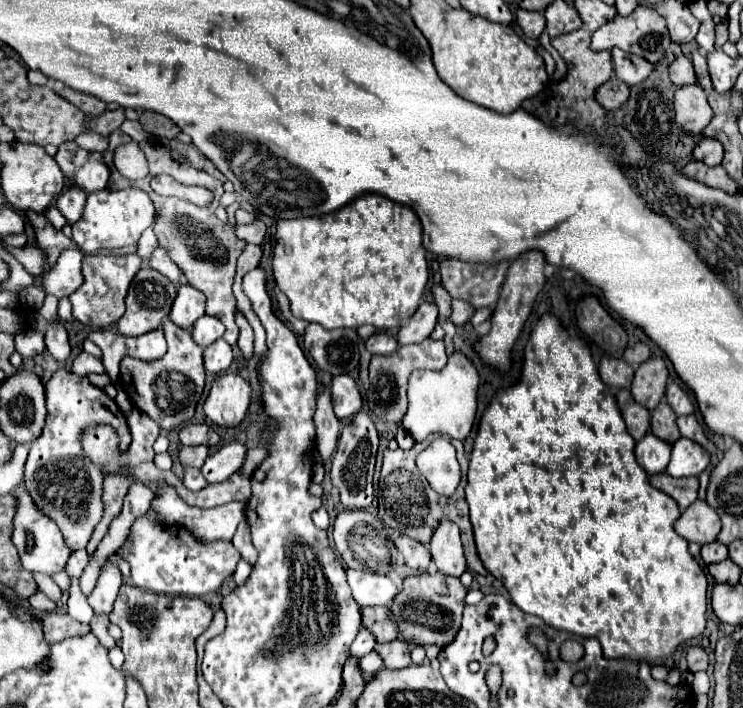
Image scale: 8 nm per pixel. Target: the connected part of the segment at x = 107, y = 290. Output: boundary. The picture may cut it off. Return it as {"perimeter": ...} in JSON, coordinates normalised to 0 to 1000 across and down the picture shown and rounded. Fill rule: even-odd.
{"perimeter":[[[174,357],[174,360],[166,360],[166,363],[155,363],[155,360],[114,363],[112,366],[112,391],[114,391],[114,400],[98,417],[93,417],[93,425],[98,431],[98,448],[104,453],[120,459],[120,462],[128,462],[128,465],[139,465],[144,459],[152,459],[166,445],[166,439],[168,439],[168,417],[171,417],[174,400],[182,391],[182,386],[187,383],[187,377],[190,377],[190,363],[184,357]],[[139,417],[149,419],[149,431],[141,434],[139,439],[128,442],[122,436],[120,422],[122,419],[139,419]]]}

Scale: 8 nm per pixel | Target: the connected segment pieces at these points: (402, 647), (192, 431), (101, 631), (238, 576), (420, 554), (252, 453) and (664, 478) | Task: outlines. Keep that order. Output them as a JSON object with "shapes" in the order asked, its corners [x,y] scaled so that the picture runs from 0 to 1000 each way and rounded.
{"shapes":[[[[532,903],[526,908],[505,914],[505,919],[515,928],[515,936],[524,945],[540,945],[540,942],[548,942],[553,936],[553,931],[550,931],[550,911],[542,908],[542,905]]],[[[254,597],[241,609],[244,629],[279,629],[281,634],[292,631],[297,617],[292,609],[279,597]]],[[[125,869],[125,877],[120,883],[122,883],[122,894],[133,903],[133,908],[139,908],[139,914],[149,917],[155,911],[155,903],[144,894],[144,883],[147,883],[144,874],[133,874],[131,869]]],[[[324,787],[324,792],[319,795],[319,806],[316,806],[316,812],[314,812],[316,823],[319,823],[319,826],[322,826],[322,823],[327,823],[327,821],[335,815],[335,809],[338,809],[338,798],[335,798],[335,792],[332,792],[332,790],[327,790],[327,787]]],[[[545,756],[532,764],[532,773],[537,775],[537,781],[542,781],[548,801],[553,801],[553,804],[559,804],[564,809],[575,806],[575,801],[580,795],[580,784],[577,784],[575,773],[569,773],[564,764],[556,764],[556,761],[545,758]]],[[[343,631],[343,634],[335,634],[332,637],[332,648],[330,648],[330,657],[324,660],[324,668],[330,671],[338,671],[343,665],[343,660],[349,660],[349,651],[354,651],[354,645],[359,643],[359,634],[357,631]]],[[[884,668],[876,671],[876,685],[887,688],[892,696],[906,702],[917,722],[922,722],[935,705],[938,705],[938,691],[941,691],[941,677],[938,674],[903,674],[898,668]]]]}

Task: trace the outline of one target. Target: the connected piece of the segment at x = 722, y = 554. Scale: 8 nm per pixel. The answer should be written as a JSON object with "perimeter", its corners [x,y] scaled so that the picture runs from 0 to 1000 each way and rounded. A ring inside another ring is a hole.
{"perimeter":[[[968,764],[962,767],[952,767],[943,773],[943,790],[949,792],[949,798],[957,798],[957,795],[968,795],[973,790],[978,790],[978,773]]]}

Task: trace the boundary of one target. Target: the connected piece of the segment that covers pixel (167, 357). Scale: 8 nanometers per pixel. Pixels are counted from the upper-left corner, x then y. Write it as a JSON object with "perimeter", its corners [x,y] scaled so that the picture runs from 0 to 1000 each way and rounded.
{"perimeter":[[[227,451],[219,456],[225,476],[225,499],[211,510],[187,510],[179,504],[163,507],[163,541],[176,558],[176,569],[214,597],[217,606],[233,606],[260,592],[265,566],[276,544],[276,518],[273,518],[273,493],[260,482],[257,470],[238,462]]]}

